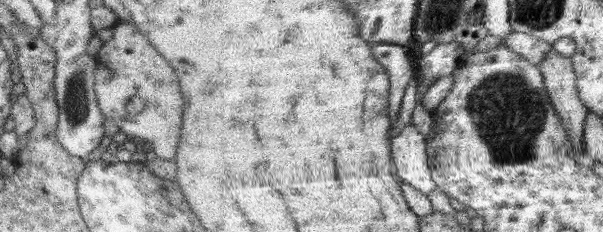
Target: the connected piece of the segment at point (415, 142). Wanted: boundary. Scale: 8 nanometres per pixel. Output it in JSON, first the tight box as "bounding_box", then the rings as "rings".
{"bounding_box":[392,120,438,195],"rings":[[[411,120],[399,135],[392,138],[392,152],[399,179],[407,181],[425,195],[438,187],[431,172],[427,137],[417,130],[417,126]]]}

